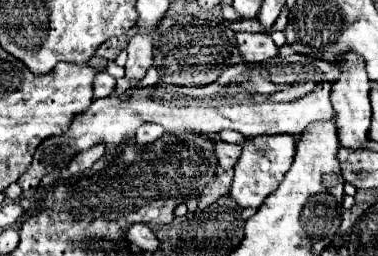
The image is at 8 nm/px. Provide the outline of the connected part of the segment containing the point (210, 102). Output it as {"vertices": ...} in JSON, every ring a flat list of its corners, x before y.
{"vertices":[[307,58,307,60,317,66,317,86,309,94,305,94,303,98,293,100,293,102,263,102,263,104,247,102,247,98,243,94,239,94,239,90,235,86,223,86,223,84,209,84,209,86,201,86,201,88,149,86,149,88,137,90,137,94,131,98,113,96,113,98,95,100,85,112,81,112,73,118,73,124,69,126,69,130,63,136,53,136,53,138,47,138,45,142,41,142,41,146,33,154,33,162,29,164,27,172,17,180,17,184,23,190,37,188,45,174,65,168,67,162,77,152,87,150,103,140,105,140,107,148,117,150,119,146,125,144,127,138,135,136,135,130,141,124,147,124,147,122,161,124,167,132,177,130,177,128,191,128,191,130,205,132,205,134,217,134,217,132,229,128,229,130,239,130,241,134,245,134,249,138,261,136,261,134,293,134,299,138,301,134,305,134,305,130,309,130,307,124,333,118,333,106,331,106,329,94,331,94,333,82,341,74,339,66,335,66,331,62,321,62,317,58]]}

